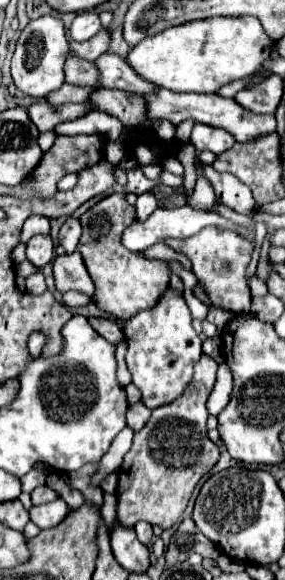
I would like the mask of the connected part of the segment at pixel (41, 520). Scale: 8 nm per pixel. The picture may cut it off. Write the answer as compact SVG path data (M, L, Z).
M61 499L53 501L53 503L45 503L45 505L39 505L39 507L33 507L29 511L31 515L31 521L39 527L39 529L51 529L55 525L59 525L63 521L63 517L67 517L69 509L67 509L67 503L63 503Z

